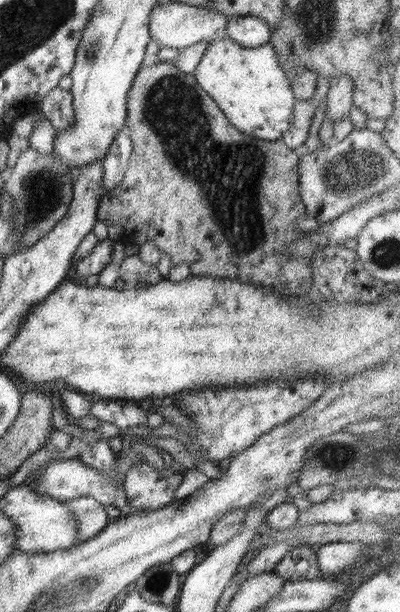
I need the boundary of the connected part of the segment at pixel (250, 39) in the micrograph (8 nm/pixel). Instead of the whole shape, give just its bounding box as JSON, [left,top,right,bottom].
[223,16,271,48]

